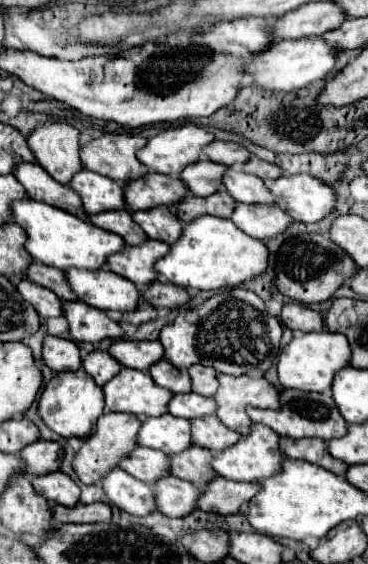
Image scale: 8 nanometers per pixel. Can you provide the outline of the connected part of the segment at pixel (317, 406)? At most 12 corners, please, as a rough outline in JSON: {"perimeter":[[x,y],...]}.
{"perimeter":[[284,390],[280,410],[248,408],[282,438],[342,438],[332,392]]}

